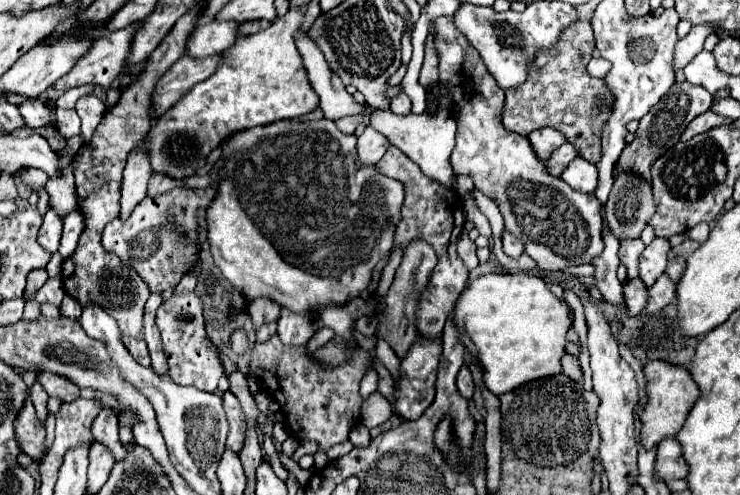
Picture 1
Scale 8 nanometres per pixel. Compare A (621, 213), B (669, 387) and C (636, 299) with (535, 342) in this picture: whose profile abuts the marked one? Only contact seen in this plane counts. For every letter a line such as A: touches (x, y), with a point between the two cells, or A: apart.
A: apart
B: apart
C: apart

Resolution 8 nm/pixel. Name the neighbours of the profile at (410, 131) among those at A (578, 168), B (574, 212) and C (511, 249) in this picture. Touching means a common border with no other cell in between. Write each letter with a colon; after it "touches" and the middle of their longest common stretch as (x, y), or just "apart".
A: apart
B: touches (454, 145)
C: apart

